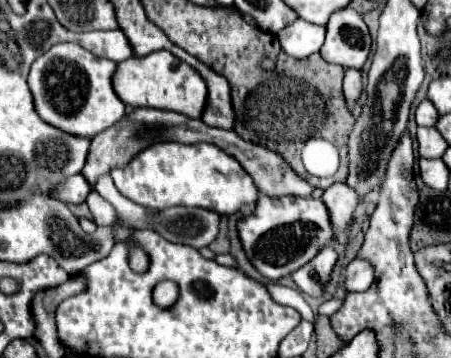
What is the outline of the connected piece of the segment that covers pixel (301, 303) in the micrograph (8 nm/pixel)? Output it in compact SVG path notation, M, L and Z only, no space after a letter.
M267 282L265 288L269 290L269 294L271 294L271 298L275 302L279 302L279 304L291 304L295 310L299 310L299 314L305 320L311 320L311 322L317 320L315 314L313 314L313 310L311 310L311 306L305 302L305 298L303 298L303 294L299 290L289 288L289 286L281 286L281 284L275 284L275 282Z

